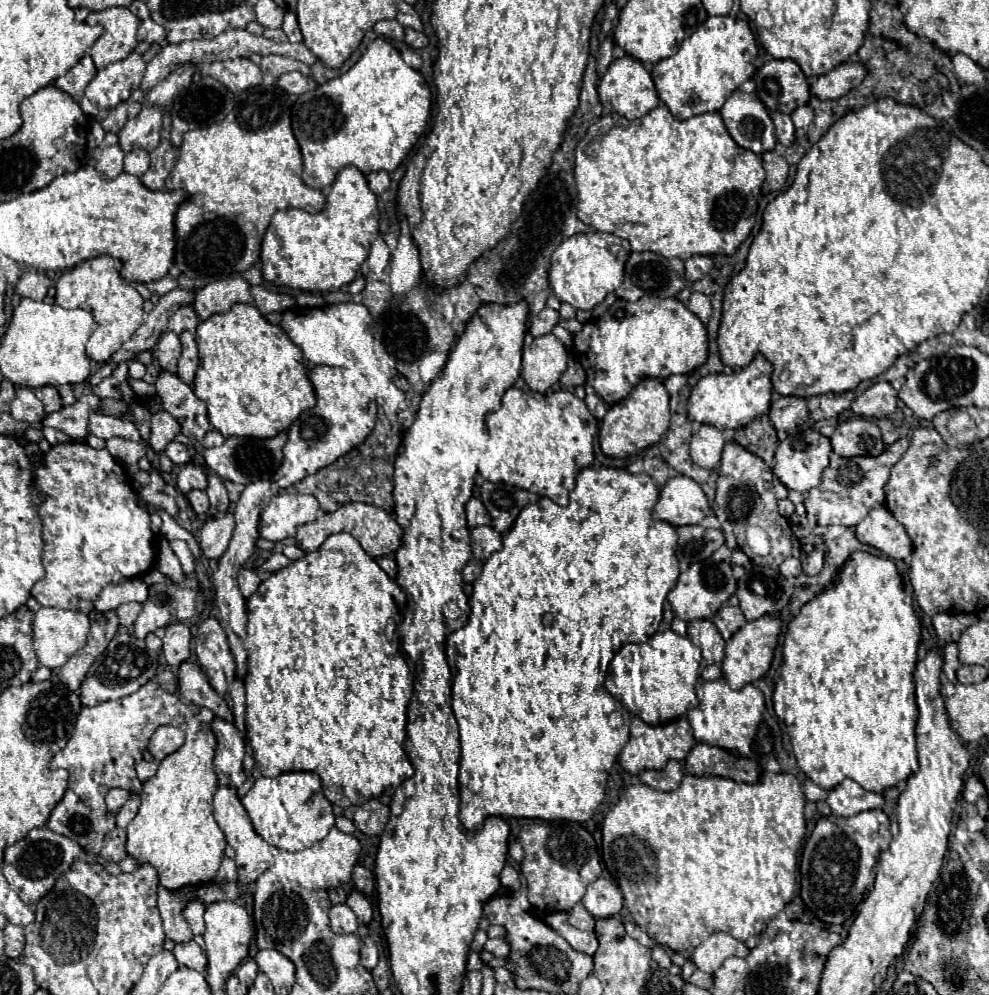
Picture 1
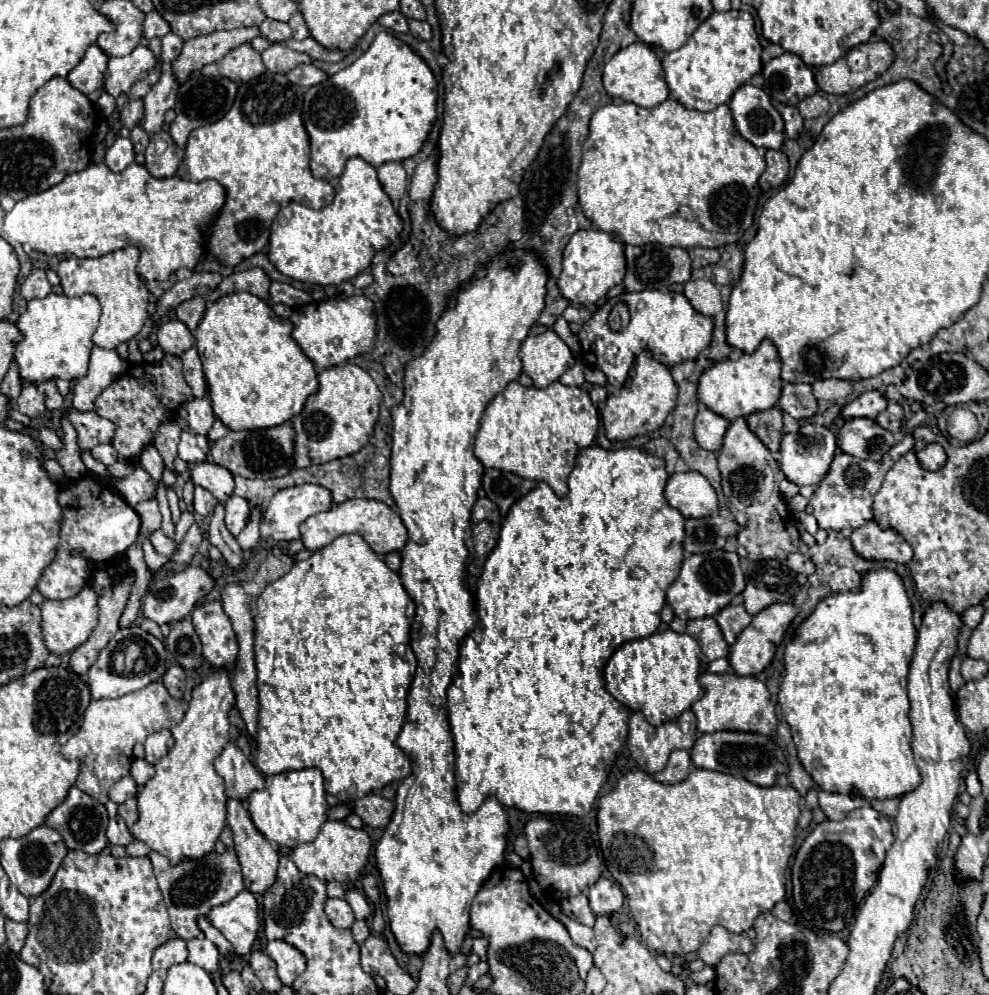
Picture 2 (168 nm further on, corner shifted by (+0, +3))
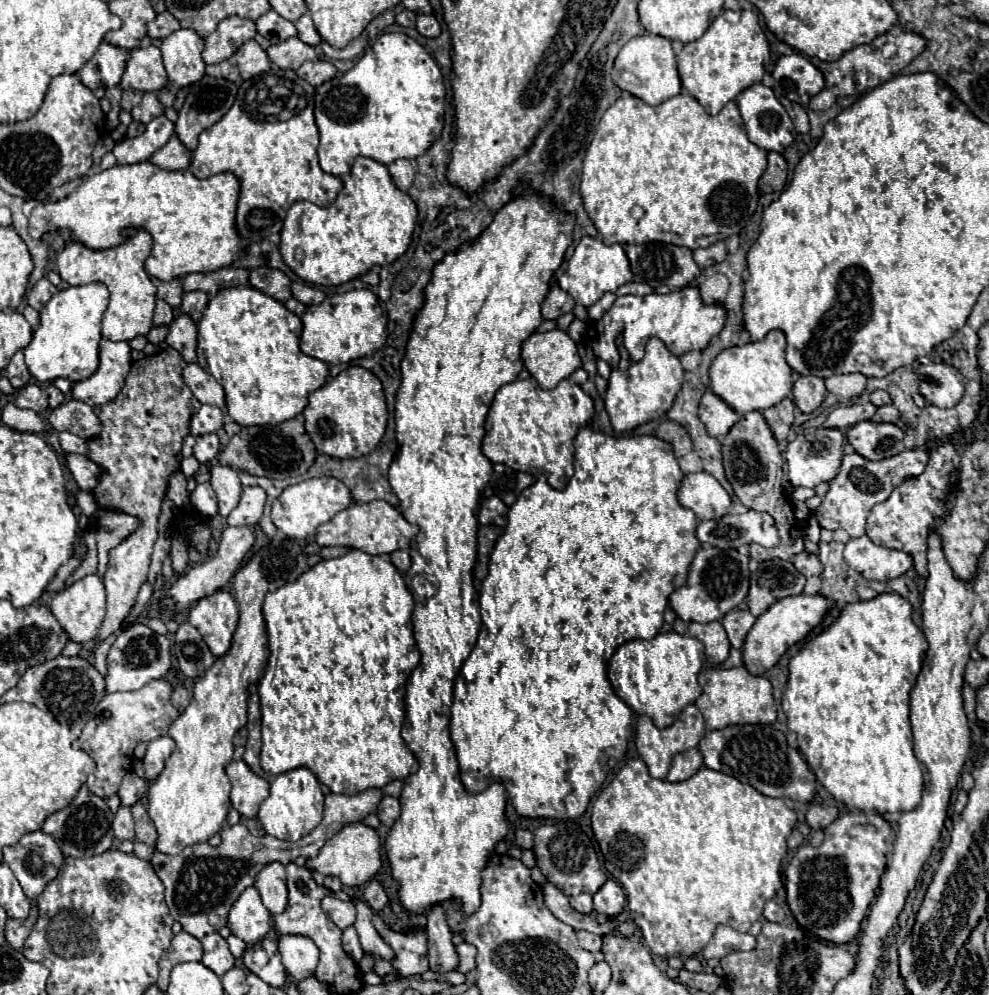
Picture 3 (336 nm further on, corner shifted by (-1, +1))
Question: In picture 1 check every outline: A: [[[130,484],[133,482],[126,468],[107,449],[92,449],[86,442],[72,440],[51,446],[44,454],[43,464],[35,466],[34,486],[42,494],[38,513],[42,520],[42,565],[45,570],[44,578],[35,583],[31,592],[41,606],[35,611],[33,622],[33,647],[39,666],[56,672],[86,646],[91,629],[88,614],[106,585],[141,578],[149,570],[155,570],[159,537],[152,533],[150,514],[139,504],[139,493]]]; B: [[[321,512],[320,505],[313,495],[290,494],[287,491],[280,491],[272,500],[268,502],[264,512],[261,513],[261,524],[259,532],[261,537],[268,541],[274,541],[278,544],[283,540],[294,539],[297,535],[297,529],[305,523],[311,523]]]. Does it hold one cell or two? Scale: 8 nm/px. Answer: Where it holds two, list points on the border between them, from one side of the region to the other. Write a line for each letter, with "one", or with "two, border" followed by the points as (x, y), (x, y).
A: two, border (41, 607), (55, 606), (57, 608), (81, 610), (87, 614)
B: one

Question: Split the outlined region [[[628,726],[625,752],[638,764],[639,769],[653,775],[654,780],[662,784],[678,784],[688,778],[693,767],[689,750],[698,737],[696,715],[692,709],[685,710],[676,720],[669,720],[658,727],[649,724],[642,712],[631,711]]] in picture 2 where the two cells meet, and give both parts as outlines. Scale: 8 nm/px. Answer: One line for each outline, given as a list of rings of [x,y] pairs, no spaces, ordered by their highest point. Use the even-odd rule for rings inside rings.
[[[692,709],[685,710],[676,720],[669,720],[658,727],[649,724],[642,712],[631,711],[628,726],[629,734],[627,736],[625,752],[638,764],[639,769],[651,775],[660,772],[660,770],[666,767],[670,753],[674,752],[674,750],[689,751],[692,749],[698,737],[696,715],[694,715]]]
[[[674,750],[670,753],[666,767],[653,774],[653,778],[662,784],[678,784],[688,778],[692,767],[689,751]]]

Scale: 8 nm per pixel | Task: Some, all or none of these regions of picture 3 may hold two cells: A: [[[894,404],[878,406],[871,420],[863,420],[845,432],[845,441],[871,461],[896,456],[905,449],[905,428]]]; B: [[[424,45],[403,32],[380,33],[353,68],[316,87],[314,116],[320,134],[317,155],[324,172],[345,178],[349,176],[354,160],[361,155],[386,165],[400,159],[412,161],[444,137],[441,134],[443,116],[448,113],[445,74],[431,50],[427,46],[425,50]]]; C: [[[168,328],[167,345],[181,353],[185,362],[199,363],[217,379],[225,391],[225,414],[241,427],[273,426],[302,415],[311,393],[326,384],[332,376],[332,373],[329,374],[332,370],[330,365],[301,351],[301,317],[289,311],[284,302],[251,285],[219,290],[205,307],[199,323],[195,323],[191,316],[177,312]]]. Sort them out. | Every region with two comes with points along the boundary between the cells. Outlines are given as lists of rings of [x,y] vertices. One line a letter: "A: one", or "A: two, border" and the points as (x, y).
A: two, border (871, 420), (886, 422), (900, 424)
B: one
C: two, border (198, 323), (195, 350), (198, 362)

